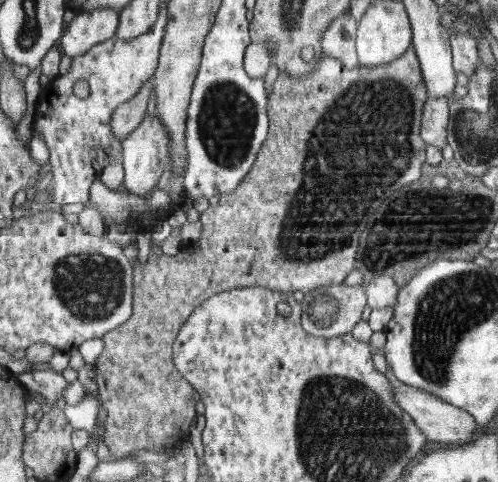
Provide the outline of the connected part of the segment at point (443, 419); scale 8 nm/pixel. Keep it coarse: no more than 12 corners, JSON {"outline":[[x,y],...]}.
{"outline":[[384,376],[398,405],[432,442],[463,444],[478,430],[468,411]]}

